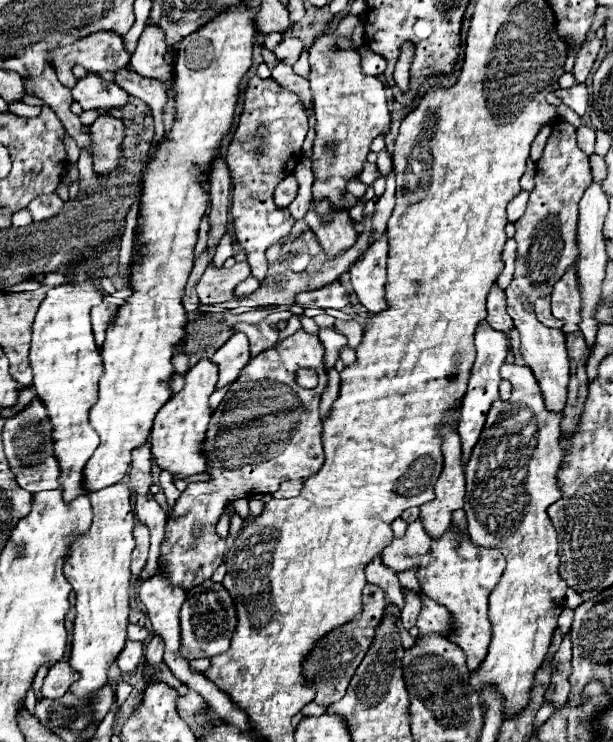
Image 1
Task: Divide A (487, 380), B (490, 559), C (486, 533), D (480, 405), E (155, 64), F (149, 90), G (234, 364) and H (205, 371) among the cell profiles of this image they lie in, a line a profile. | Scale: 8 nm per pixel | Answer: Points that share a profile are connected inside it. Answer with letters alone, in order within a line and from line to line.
A D
B
C
E
F
G
H

